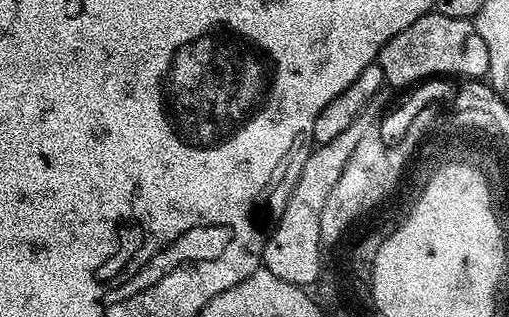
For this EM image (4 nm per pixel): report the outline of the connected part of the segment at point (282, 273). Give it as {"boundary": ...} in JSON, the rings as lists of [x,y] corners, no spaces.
{"boundary":[[[359,129],[357,133],[346,131],[330,144],[316,146],[308,155],[300,175],[296,181],[296,187],[292,189],[292,195],[288,197],[288,203],[284,205],[284,211],[275,219],[270,233],[264,244],[263,269],[274,272],[278,280],[286,280],[286,284],[294,284],[305,288],[312,288],[315,282],[321,281],[322,274],[316,270],[316,258],[322,252],[321,217],[322,208],[333,191],[334,184],[344,169],[344,158],[352,154],[352,146],[355,145],[357,134],[364,138],[367,129]]]}

